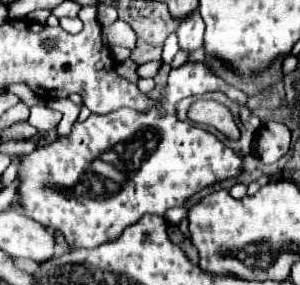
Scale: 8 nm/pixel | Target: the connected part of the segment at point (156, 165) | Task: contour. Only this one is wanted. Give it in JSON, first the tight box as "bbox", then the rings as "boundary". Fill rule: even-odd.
{"bbox":[19,61,247,249],"boundary":[[[187,61],[185,65],[171,69],[167,87],[159,99],[159,107],[151,107],[149,111],[133,111],[125,107],[107,115],[91,115],[83,123],[77,121],[69,137],[57,139],[51,145],[37,147],[33,153],[23,155],[23,163],[19,167],[19,201],[23,213],[47,229],[59,229],[73,249],[91,249],[117,239],[125,227],[137,223],[137,219],[147,213],[163,217],[167,209],[183,207],[187,199],[191,199],[201,189],[227,179],[239,179],[243,173],[241,155],[237,155],[233,149],[223,145],[219,139],[215,139],[215,135],[203,131],[201,127],[191,127],[189,123],[181,123],[177,119],[175,109],[181,99],[209,91],[221,91],[231,101],[247,105],[247,95],[217,77],[209,65]],[[105,151],[115,151],[119,155],[123,171],[101,161]]]}

